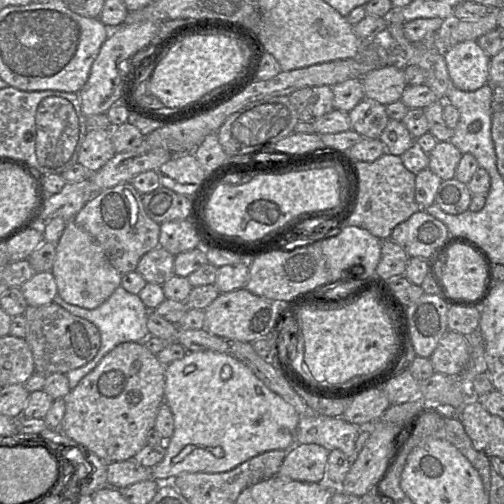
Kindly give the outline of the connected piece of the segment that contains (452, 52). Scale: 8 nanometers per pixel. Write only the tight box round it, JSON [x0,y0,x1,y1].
[444,41,490,91]

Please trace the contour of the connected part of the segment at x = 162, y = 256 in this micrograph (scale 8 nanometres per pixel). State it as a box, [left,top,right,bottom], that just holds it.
[136,246,174,285]

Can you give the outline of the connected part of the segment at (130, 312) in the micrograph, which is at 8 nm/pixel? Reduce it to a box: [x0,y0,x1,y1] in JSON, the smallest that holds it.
[53,285,150,390]

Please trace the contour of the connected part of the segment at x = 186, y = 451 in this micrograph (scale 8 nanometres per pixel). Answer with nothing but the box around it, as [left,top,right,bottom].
[151,350,300,483]

